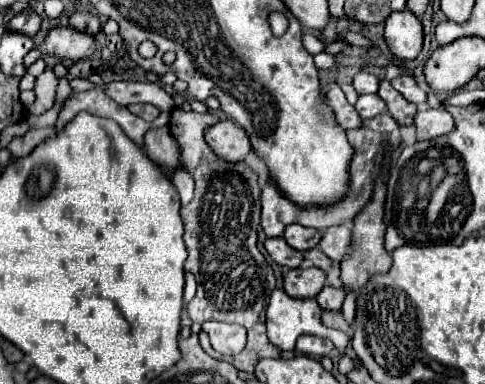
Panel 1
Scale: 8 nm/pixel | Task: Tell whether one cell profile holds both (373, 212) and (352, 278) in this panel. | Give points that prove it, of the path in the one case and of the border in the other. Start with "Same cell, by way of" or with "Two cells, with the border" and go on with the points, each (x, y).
Same cell, by way of (360, 224)

